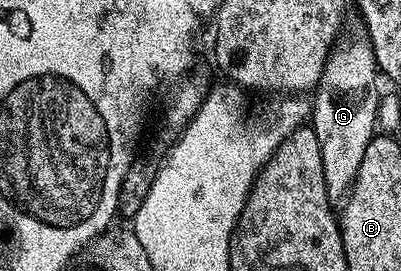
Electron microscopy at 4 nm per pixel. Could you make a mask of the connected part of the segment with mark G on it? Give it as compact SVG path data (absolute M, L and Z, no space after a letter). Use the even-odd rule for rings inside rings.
M361 31L343 35L330 49L330 56L322 67L322 77L312 96L312 127L320 142L324 182L332 202L345 201L349 196L356 170L364 162L364 150L368 150L368 142L376 134L380 92L374 89L374 79L379 76L370 39Z

